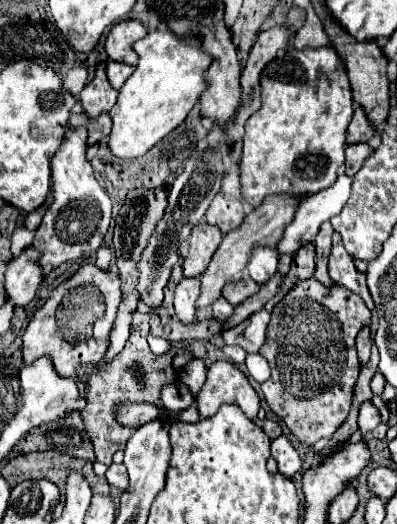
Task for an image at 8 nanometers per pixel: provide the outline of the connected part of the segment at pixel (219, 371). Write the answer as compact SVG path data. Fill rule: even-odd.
M218 360L208 368L208 378L198 396L200 416L208 418L218 412L222 404L236 404L248 418L256 418L260 410L260 398L250 386L246 374L226 360Z

